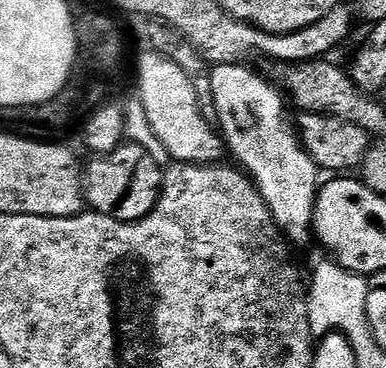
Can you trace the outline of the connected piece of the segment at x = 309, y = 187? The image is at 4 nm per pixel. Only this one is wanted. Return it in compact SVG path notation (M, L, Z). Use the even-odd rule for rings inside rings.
M240 63L217 65L210 70L213 103L219 120L217 129L226 152L240 161L242 172L254 181L288 242L303 245L313 237L311 213L321 184L321 170L304 151L292 122L291 125L287 122L288 106L283 94L264 74L263 78L247 68L251 67Z

